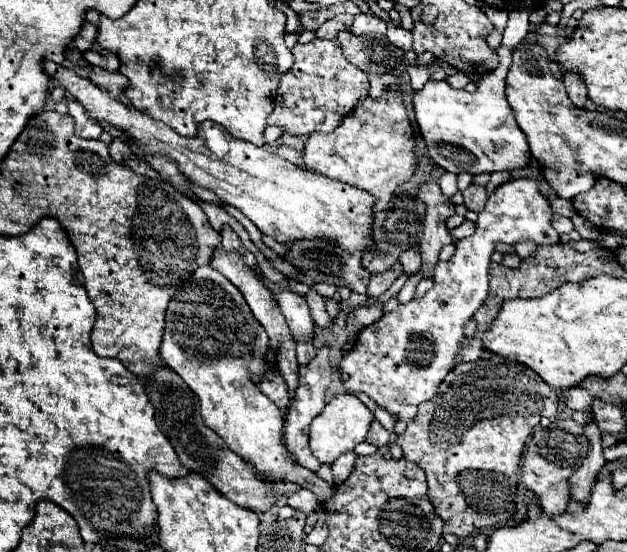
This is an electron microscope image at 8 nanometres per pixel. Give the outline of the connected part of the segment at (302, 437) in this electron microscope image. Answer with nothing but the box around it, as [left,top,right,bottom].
[284,345,332,471]

